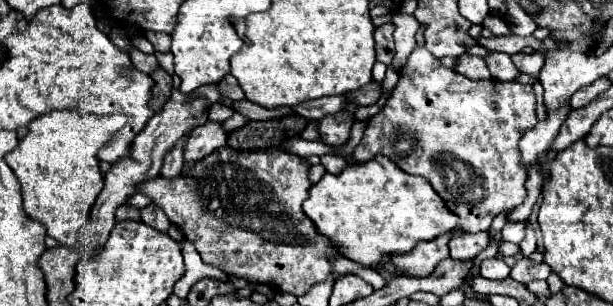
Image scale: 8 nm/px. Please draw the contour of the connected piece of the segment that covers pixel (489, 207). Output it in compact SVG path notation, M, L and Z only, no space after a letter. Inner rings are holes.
M417 46L399 74L399 82L385 106L369 118L361 144L353 150L357 162L385 156L403 172L425 178L443 198L447 208L459 216L465 232L489 230L493 218L503 210L513 210L525 200L525 166L521 164L519 140L525 130L537 124L535 94L529 84L469 80L433 58L425 46Z

